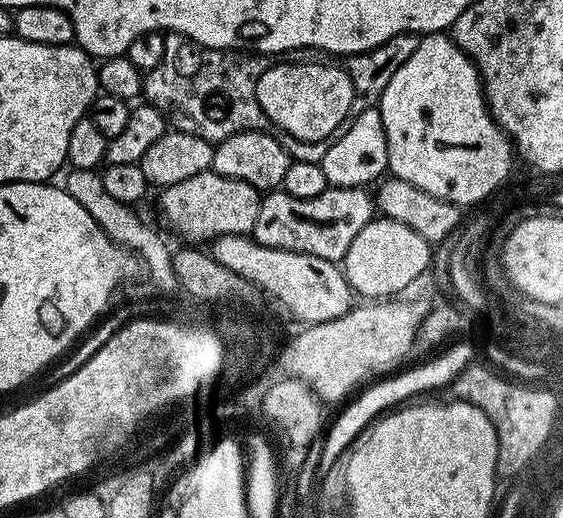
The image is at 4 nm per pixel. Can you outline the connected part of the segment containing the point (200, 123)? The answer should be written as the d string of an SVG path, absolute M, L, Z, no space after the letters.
M169 32L164 35L165 54L161 54L161 62L146 73L143 78L142 99L161 110L163 115L178 131L197 134L201 138L218 142L227 140L238 132L263 130L269 121L255 97L255 83L259 76L265 74L273 64L272 57L267 54L248 54L233 48L210 48L201 46L180 32Z

